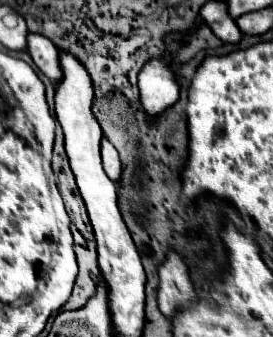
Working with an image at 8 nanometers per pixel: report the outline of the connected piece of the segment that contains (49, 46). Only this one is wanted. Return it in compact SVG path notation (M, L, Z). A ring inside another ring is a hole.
M30 33L28 35L28 53L34 59L36 67L56 85L62 79L62 67L60 67L60 53L52 41L48 41L44 35Z

